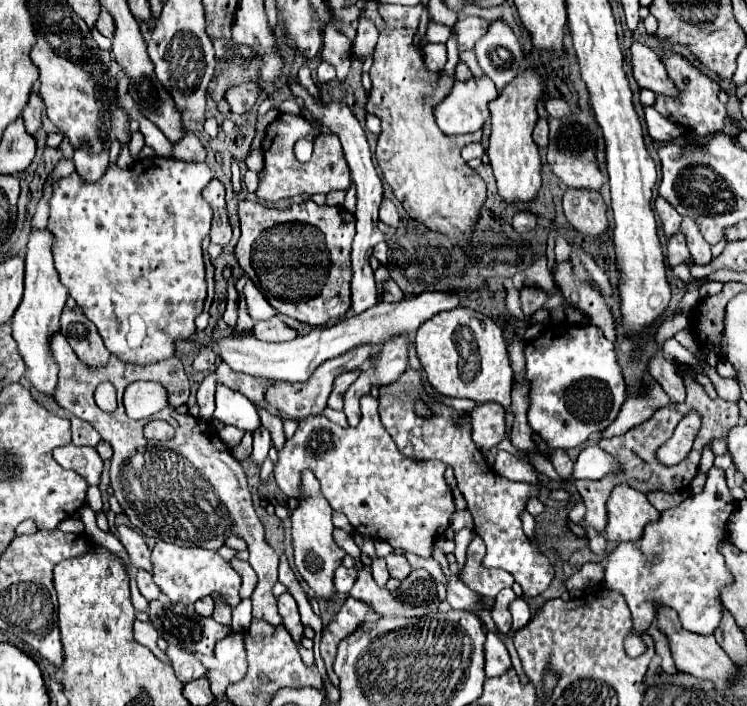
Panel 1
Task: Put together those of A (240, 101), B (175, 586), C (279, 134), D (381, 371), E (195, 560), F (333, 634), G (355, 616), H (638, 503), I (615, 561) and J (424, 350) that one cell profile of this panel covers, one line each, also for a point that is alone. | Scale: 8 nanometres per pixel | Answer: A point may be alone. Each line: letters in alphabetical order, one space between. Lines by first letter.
A
B E
C
D
F G
H
I
J

